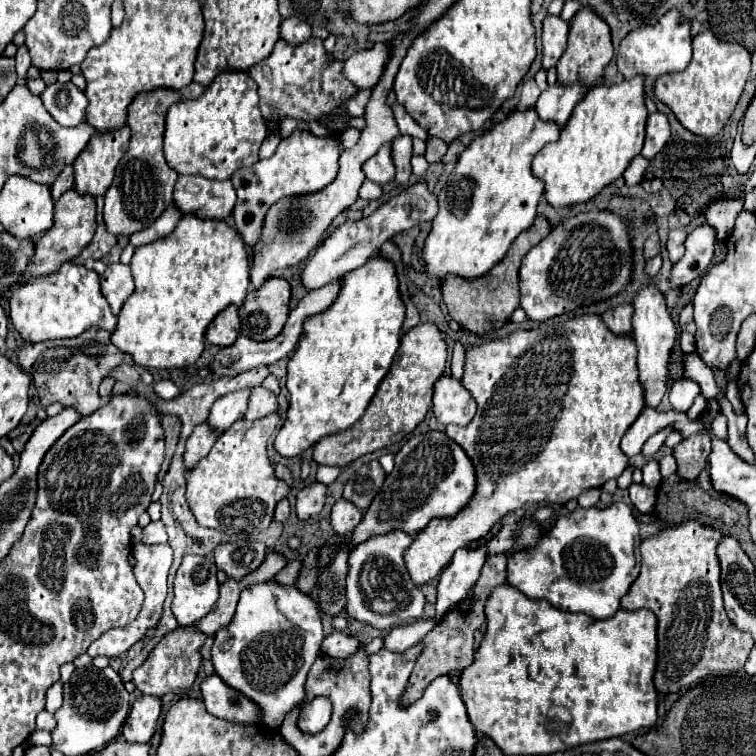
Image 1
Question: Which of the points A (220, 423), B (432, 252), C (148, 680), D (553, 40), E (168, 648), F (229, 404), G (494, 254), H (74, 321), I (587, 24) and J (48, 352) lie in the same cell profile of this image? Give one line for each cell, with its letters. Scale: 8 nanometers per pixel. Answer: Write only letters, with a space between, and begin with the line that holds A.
A F
B G
C E
D
H
I
J

